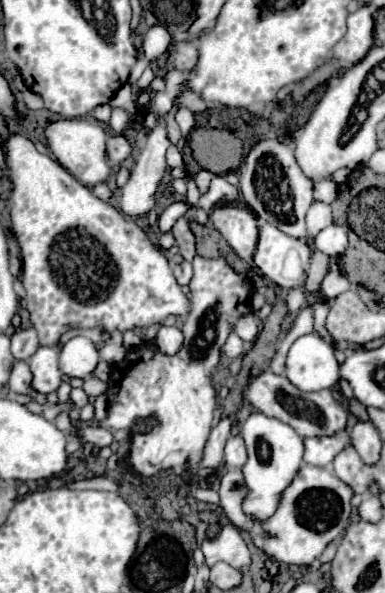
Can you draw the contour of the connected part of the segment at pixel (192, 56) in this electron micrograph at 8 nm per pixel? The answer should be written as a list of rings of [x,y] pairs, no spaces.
[[[174,41],[170,47],[172,67],[180,71],[190,71],[198,61],[198,47],[194,41]]]

